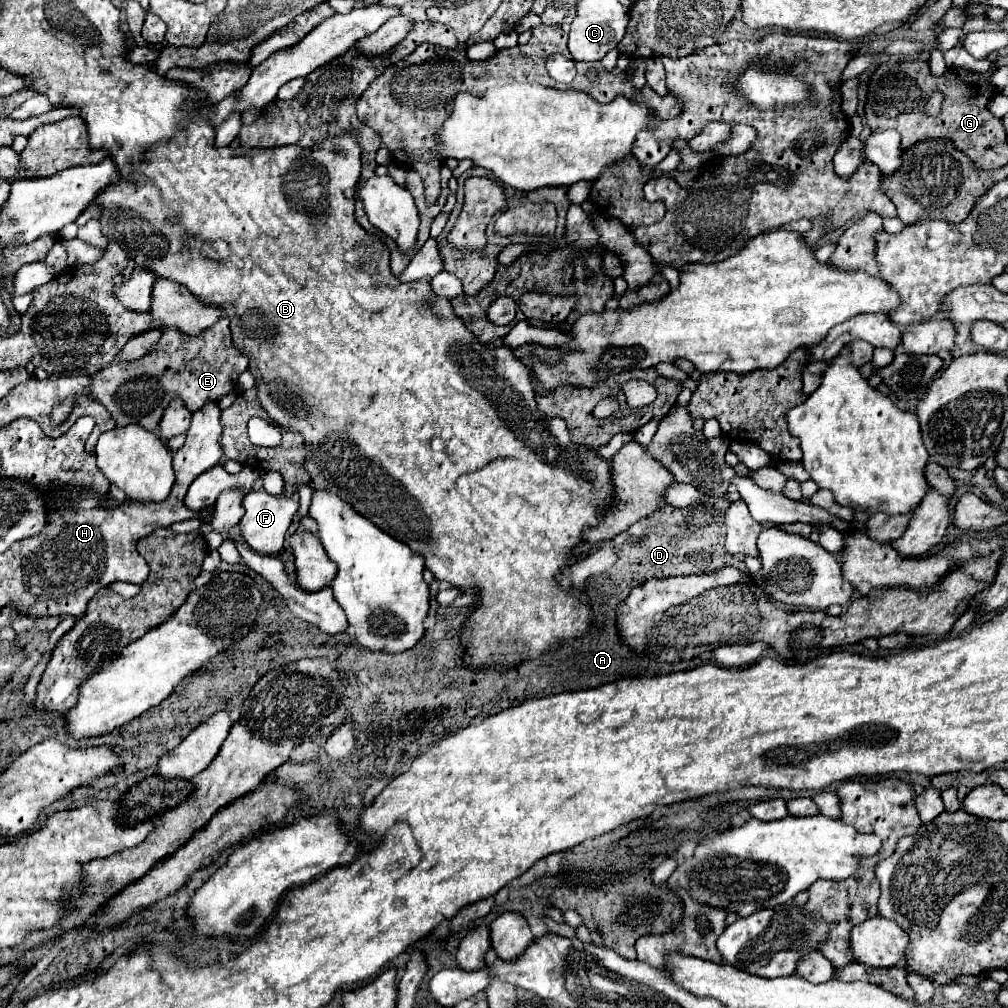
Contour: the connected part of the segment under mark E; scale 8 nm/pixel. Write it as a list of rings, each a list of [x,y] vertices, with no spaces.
[[[223,316],[215,326],[203,330],[197,336],[189,336],[179,332],[177,328],[163,328],[163,342],[159,342],[159,350],[153,350],[145,358],[139,358],[135,362],[113,362],[113,366],[103,368],[93,378],[89,394],[101,402],[111,416],[117,420],[117,426],[127,424],[139,424],[147,430],[155,430],[161,422],[161,416],[165,408],[169,406],[171,398],[181,398],[191,412],[201,410],[207,402],[219,402],[225,394],[229,394],[237,386],[237,376],[247,370],[249,360],[233,346],[231,342],[231,330],[229,330],[229,318]]]

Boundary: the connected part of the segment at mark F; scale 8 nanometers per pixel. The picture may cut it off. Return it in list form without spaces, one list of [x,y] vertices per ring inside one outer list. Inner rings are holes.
[[[263,488],[251,490],[243,500],[243,508],[245,508],[245,516],[241,518],[241,534],[243,534],[245,542],[261,554],[277,554],[285,544],[287,528],[293,522],[293,516],[299,508],[299,494],[281,492],[277,496],[271,496]]]

